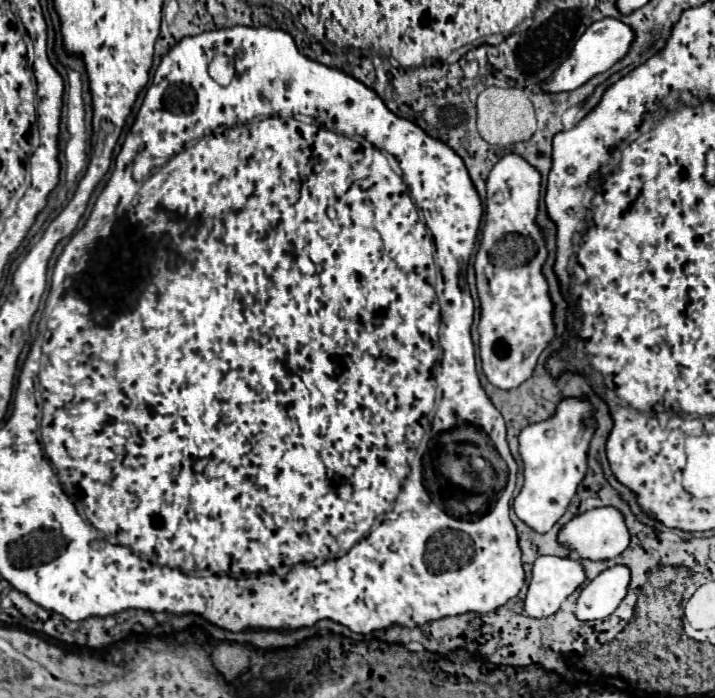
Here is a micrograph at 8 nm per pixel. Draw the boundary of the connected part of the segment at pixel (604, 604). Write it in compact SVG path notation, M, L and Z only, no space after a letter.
M614 566L600 572L592 582L584 586L574 606L574 614L578 620L604 620L610 616L622 598L626 596L626 588L630 582L630 570L626 566Z

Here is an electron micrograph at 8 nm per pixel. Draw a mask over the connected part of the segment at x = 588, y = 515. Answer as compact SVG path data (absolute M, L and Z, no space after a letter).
M594 508L566 522L558 532L558 542L568 550L576 552L580 558L596 562L596 560L608 560L620 556L630 544L630 534L624 524L624 516L616 508Z

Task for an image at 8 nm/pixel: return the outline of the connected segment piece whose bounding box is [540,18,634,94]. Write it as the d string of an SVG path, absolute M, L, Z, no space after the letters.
M604 18L604 20L598 20L594 24L590 24L586 28L586 32L576 40L572 52L562 60L562 64L546 78L540 82L542 90L546 94L560 94L560 92L570 92L570 90L576 90L578 86L586 84L592 76L600 74L600 72L606 72L608 68L612 68L620 58L626 56L630 44L634 42L634 32L630 26L626 26L624 22L620 20L614 20L614 18Z

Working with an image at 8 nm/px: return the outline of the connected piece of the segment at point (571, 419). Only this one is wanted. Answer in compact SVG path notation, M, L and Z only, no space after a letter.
M566 398L560 402L556 414L550 420L526 426L520 432L518 452L524 464L524 484L514 498L514 512L534 532L548 532L576 494L580 482L586 476L586 452L594 428L596 424L592 420L592 406L576 398Z

